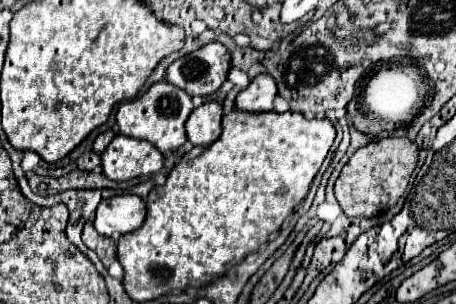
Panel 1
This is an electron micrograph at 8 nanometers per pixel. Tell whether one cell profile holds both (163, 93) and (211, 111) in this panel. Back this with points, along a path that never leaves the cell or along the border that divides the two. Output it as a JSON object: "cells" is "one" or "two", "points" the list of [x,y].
{"cells":"two","points":[[187,139],[185,123],[186,120],[188,120],[188,118],[190,117],[190,114],[195,109]]}

